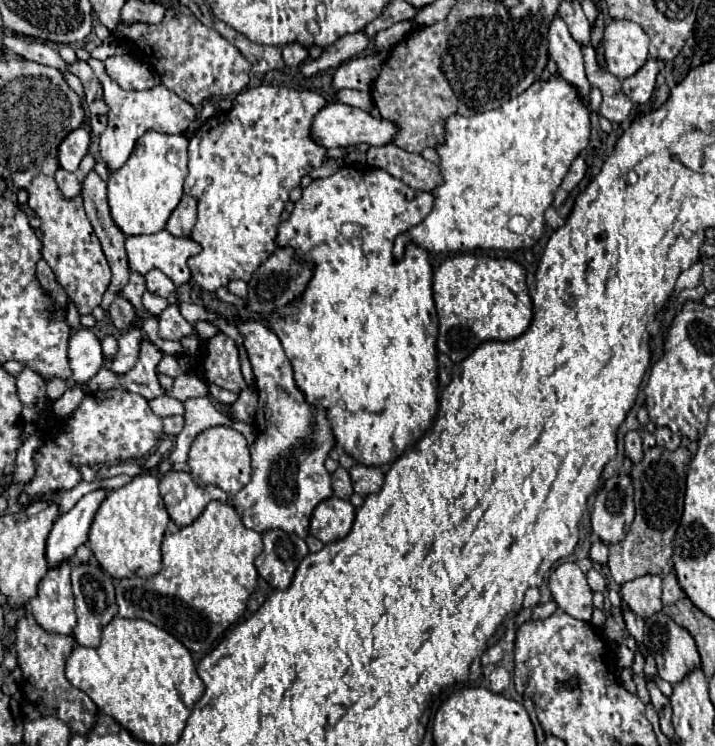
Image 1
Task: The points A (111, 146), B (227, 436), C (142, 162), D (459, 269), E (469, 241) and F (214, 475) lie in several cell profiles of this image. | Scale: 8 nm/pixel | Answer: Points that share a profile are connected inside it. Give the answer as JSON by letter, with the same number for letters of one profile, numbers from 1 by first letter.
{"A":1,"B":2,"C":3,"D":4,"E":5,"F":2}

